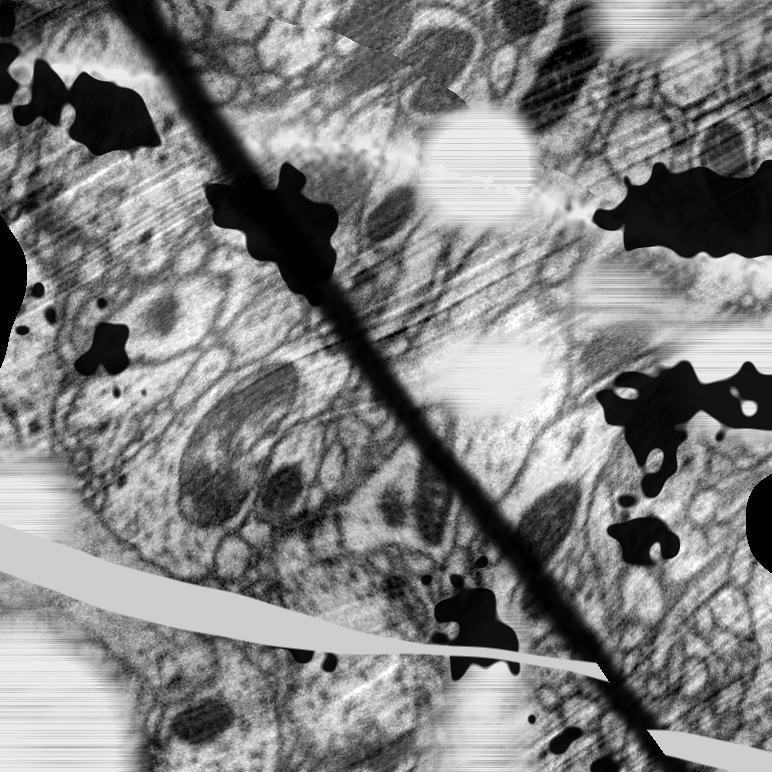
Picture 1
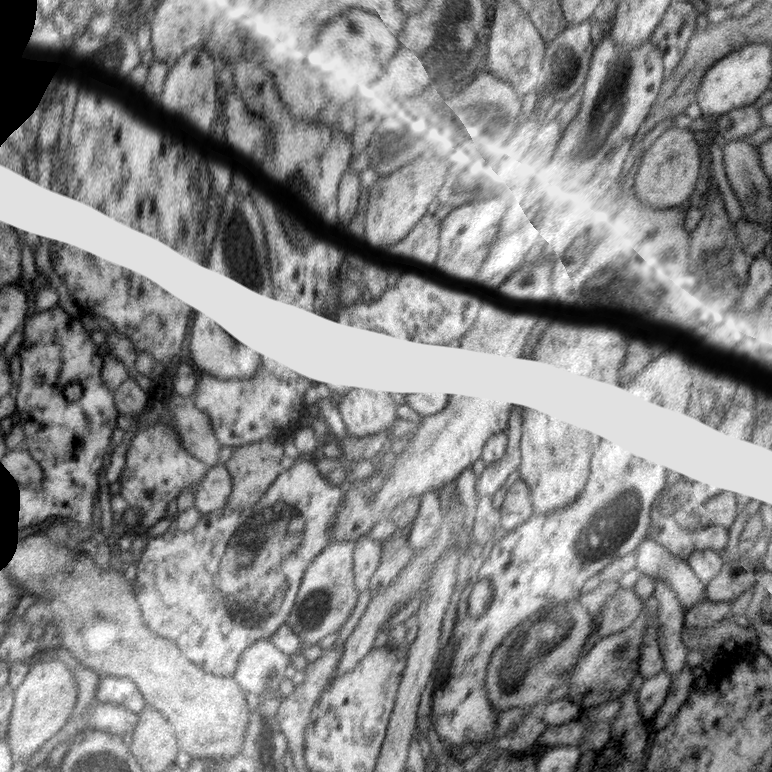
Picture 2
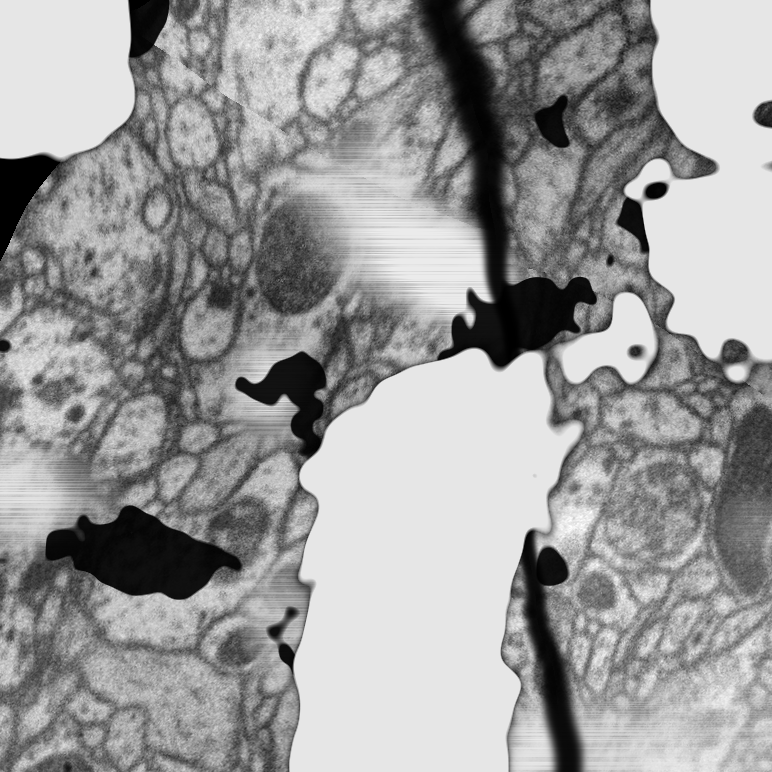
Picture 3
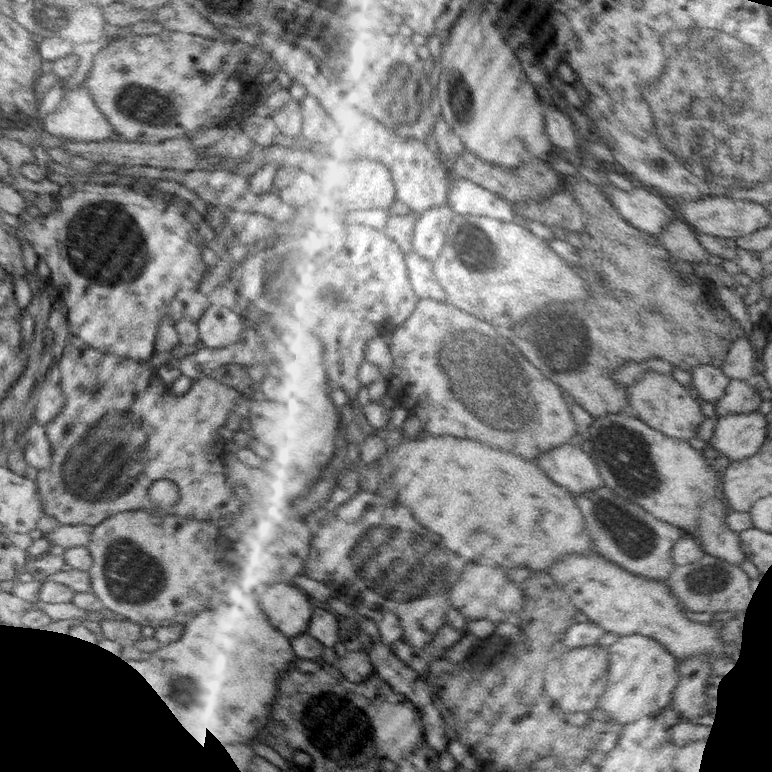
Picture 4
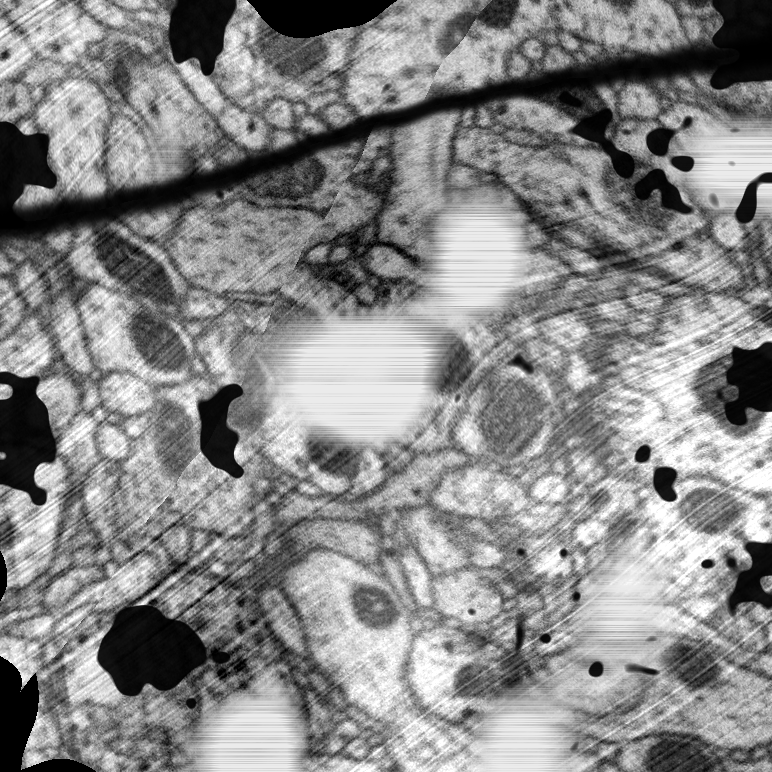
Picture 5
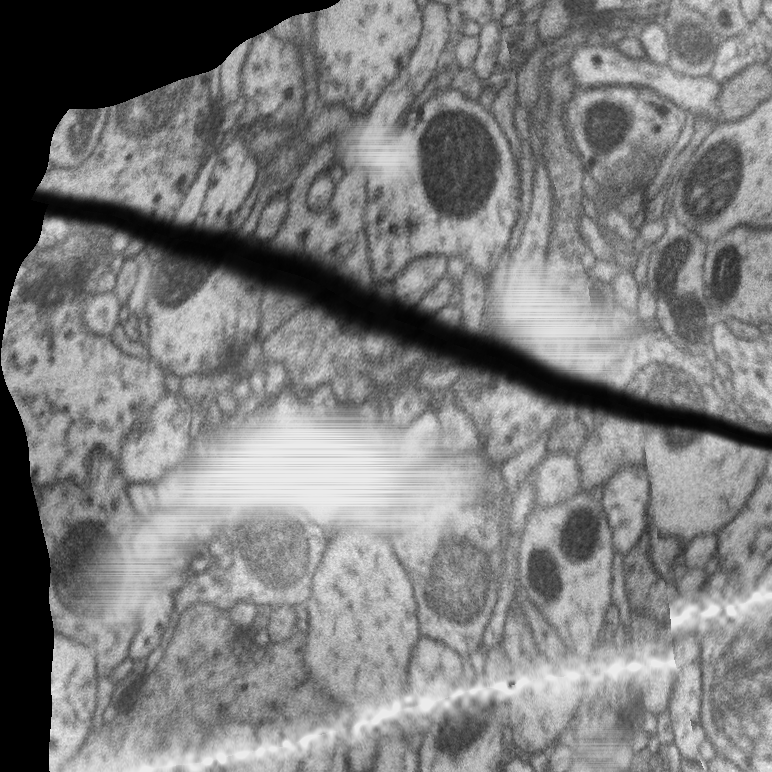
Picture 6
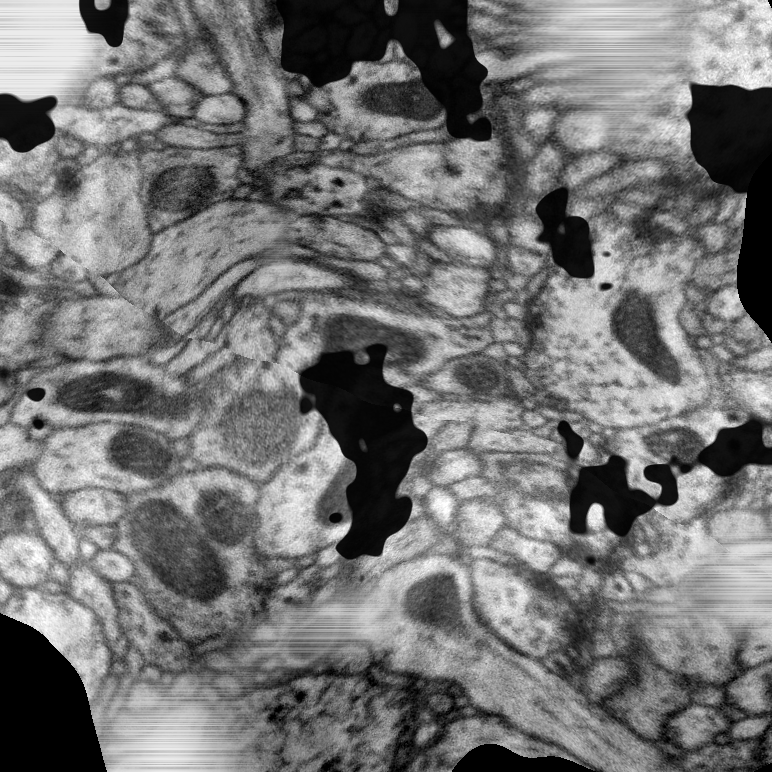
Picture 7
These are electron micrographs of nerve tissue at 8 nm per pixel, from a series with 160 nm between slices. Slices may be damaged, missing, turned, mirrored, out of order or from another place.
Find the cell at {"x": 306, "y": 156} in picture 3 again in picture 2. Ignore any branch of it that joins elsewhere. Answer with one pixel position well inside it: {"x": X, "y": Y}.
{"x": 302, "y": 90}

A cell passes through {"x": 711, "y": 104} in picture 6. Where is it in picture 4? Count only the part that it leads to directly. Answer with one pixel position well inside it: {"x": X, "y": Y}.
{"x": 77, "y": 120}

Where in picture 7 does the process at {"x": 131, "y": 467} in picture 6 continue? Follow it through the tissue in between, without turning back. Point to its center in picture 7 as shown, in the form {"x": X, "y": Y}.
{"x": 219, "y": 108}

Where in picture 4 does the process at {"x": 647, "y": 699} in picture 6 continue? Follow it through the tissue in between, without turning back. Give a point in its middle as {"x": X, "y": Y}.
{"x": 681, "y": 243}

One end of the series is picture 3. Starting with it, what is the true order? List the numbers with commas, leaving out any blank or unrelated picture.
3, 2, 1, 7, 5, 4, 6

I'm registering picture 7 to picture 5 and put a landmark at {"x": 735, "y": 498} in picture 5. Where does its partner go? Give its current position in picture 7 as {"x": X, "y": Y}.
{"x": 690, "y": 427}

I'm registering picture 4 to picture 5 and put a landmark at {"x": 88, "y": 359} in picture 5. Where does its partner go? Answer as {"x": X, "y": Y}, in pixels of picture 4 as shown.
{"x": 695, "y": 449}

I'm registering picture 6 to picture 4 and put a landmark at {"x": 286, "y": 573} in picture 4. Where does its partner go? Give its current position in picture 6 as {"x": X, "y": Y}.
{"x": 204, "y": 441}

